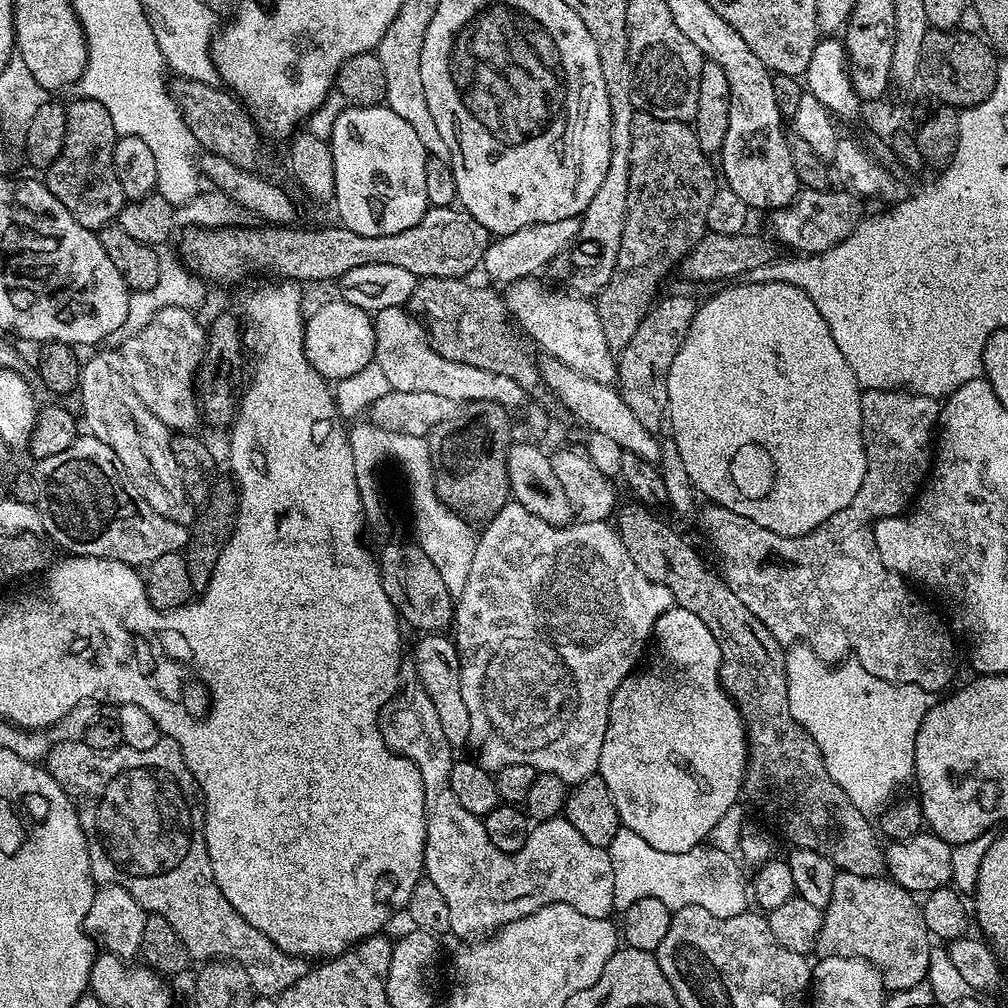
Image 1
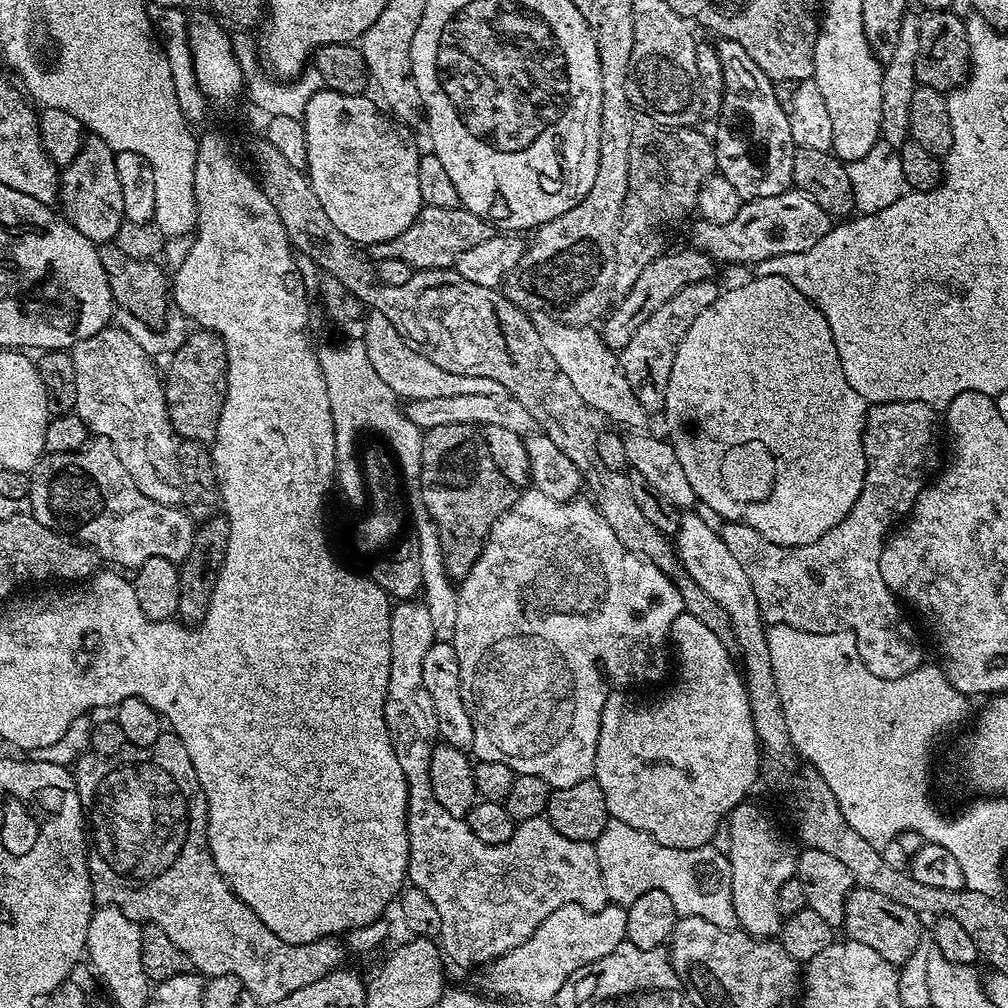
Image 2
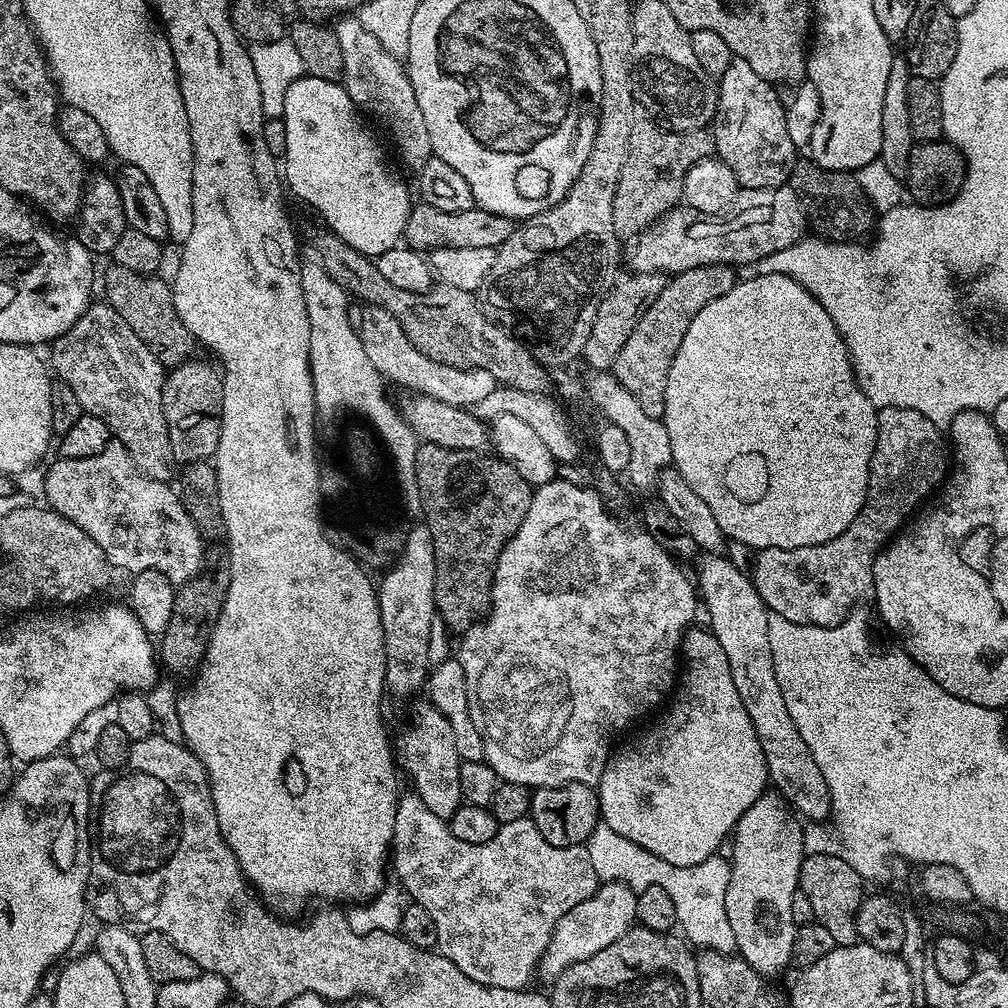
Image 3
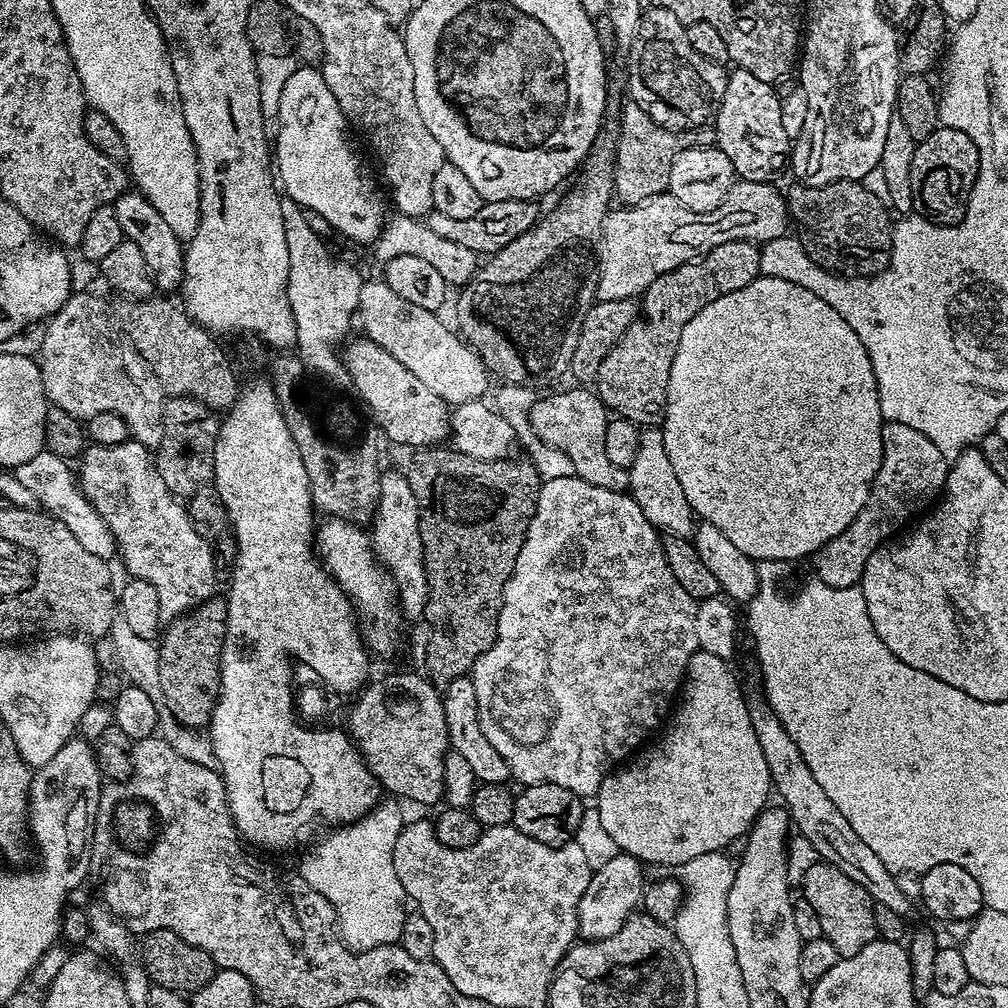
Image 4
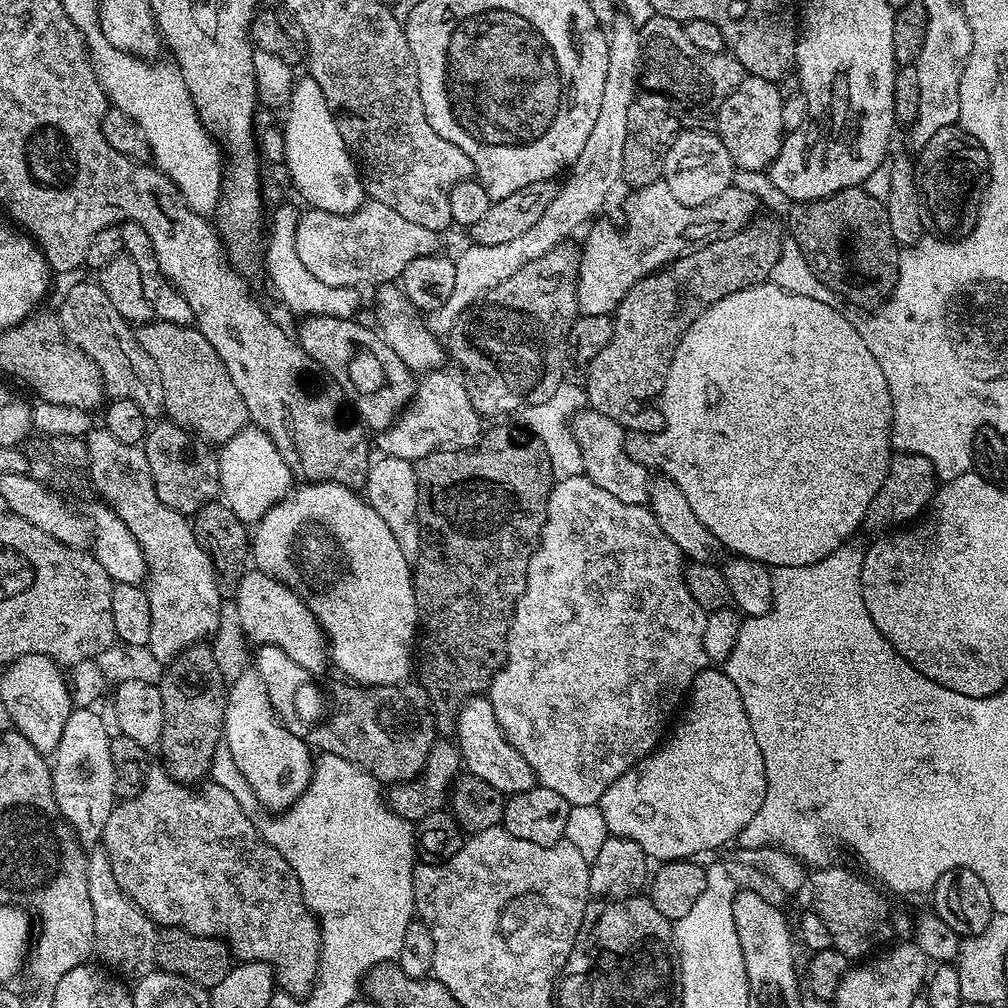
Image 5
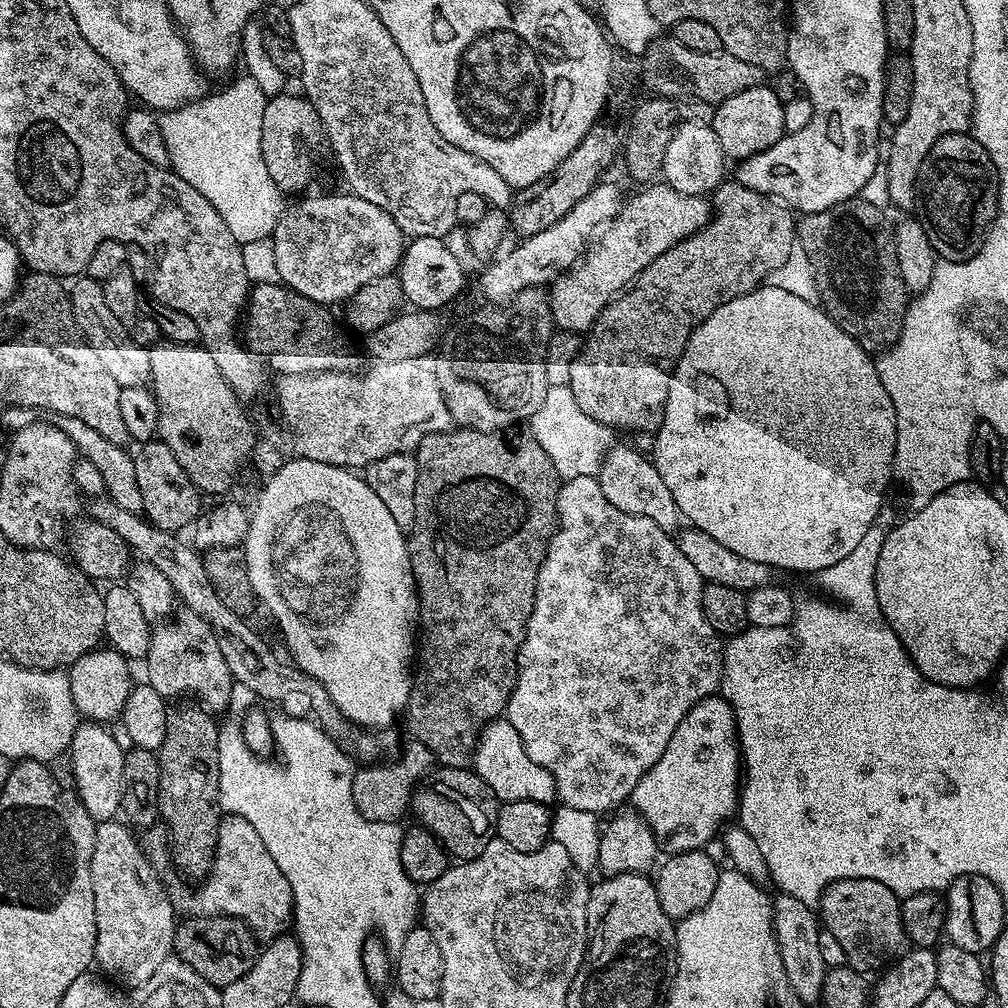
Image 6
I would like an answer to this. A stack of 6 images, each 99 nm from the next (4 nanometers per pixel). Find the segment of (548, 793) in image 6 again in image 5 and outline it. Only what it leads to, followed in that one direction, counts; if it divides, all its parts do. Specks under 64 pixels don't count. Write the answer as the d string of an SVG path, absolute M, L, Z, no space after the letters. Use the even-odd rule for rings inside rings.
M487 695L469 696L461 704L460 711L456 713L454 743L459 749L463 767L471 775L482 778L482 782L490 782L490 786L503 792L505 797L516 796L537 787L536 775L534 770L530 770L530 762L526 762L526 758L522 758L518 750L514 750L506 734L502 734Z

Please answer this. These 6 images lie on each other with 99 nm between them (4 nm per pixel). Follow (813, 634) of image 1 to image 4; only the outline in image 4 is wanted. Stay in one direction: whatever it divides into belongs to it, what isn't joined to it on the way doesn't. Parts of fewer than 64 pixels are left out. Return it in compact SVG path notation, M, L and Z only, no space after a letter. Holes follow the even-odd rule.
M887 421L882 430L882 466L874 478L866 506L858 510L858 518L854 518L838 538L816 553L814 563L818 579L835 588L857 587L870 554L891 541L915 512L923 513L943 493L949 467L949 460L926 434L918 434L918 430L902 422Z

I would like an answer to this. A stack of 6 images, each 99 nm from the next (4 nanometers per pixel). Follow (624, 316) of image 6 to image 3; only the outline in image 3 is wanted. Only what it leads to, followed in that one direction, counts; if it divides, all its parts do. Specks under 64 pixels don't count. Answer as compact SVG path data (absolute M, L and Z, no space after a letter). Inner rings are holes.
M707 264L694 270L677 272L665 283L662 294L654 298L654 302L638 318L638 326L630 330L630 338L626 338L626 346L618 350L618 358L612 363L611 371L618 382L634 394L642 410L650 414L650 418L661 418L666 406L666 378L670 366L674 362L674 354L678 354L678 346L682 346L682 338L686 330L690 330L690 322L698 318L698 314L714 298L722 298L738 282L737 269L731 264Z

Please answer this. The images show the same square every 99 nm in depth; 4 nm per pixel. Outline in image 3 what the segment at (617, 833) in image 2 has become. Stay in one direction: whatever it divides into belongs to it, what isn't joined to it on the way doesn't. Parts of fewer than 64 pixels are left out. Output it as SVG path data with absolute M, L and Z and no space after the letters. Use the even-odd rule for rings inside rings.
M603 822L597 824L592 831L586 847L590 854L590 866L594 866L597 881L629 886L646 884L662 886L662 890L666 890L666 894L670 894L670 898L674 901L676 923L683 939L689 945L700 950L725 954L735 949L734 930L728 928L726 918L726 898L723 894L708 896L709 862L698 862L698 866L670 866L670 862L650 854L650 850L642 850L642 846L630 842L630 838L622 838L622 834L616 834Z

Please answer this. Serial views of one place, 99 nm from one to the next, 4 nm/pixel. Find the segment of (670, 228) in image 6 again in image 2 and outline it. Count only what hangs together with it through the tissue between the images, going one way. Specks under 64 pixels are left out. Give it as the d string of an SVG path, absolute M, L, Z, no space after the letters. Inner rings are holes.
M795 186L770 198L743 201L738 214L734 214L730 222L709 224L707 220L697 219L695 223L692 228L691 247L704 252L721 265L745 266L778 258L778 254L798 254L802 250L810 250L814 242L826 238L826 234L834 227L833 217L829 216L826 210L822 210L822 206L814 202L814 198L810 198Z

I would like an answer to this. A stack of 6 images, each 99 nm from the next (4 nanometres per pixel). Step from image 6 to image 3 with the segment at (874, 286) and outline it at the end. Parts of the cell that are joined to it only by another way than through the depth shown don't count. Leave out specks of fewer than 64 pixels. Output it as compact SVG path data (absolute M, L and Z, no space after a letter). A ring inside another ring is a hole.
M804 158L792 165L790 186L794 190L794 194L798 194L798 198L804 207L804 213L807 214L809 218L811 231L816 231L813 233L815 233L817 237L841 242L856 242L864 238L867 232L869 235L869 233L873 231L874 216L872 220L872 215L874 215L874 209L867 194L863 192L863 186L853 173L831 172L812 163L811 159Z

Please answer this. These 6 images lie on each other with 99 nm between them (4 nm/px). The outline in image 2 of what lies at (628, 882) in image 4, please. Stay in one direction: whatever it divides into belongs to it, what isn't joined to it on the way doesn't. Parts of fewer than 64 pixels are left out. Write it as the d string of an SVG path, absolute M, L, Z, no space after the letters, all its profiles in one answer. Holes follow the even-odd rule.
M609 902L597 912L586 910L577 904L558 906L522 946L514 946L506 954L492 961L483 969L479 987L493 998L525 1000L534 1006L555 1001L558 990L582 966L593 964L598 958L606 958L626 940L627 907Z

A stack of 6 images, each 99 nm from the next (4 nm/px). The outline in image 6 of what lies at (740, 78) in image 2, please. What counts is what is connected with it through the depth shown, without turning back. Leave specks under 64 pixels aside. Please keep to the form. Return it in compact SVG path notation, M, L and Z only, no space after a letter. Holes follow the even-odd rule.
M764 87L742 90L742 94L734 94L734 98L726 98L721 104L715 105L711 125L729 161L739 162L750 158L774 146L774 142L778 142L786 134L782 122L784 100L774 89Z

